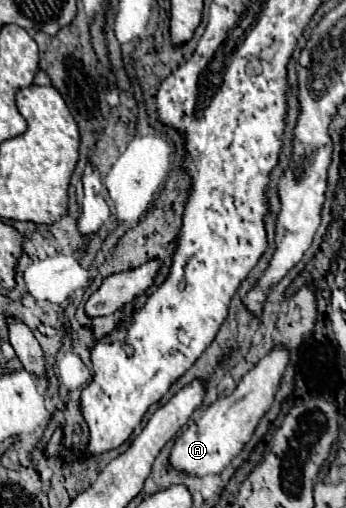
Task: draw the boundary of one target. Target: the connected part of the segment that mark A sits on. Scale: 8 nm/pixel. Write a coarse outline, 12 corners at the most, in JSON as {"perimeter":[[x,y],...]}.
{"perimeter":[[286,345],[176,439],[170,463],[218,475],[272,407]]}

